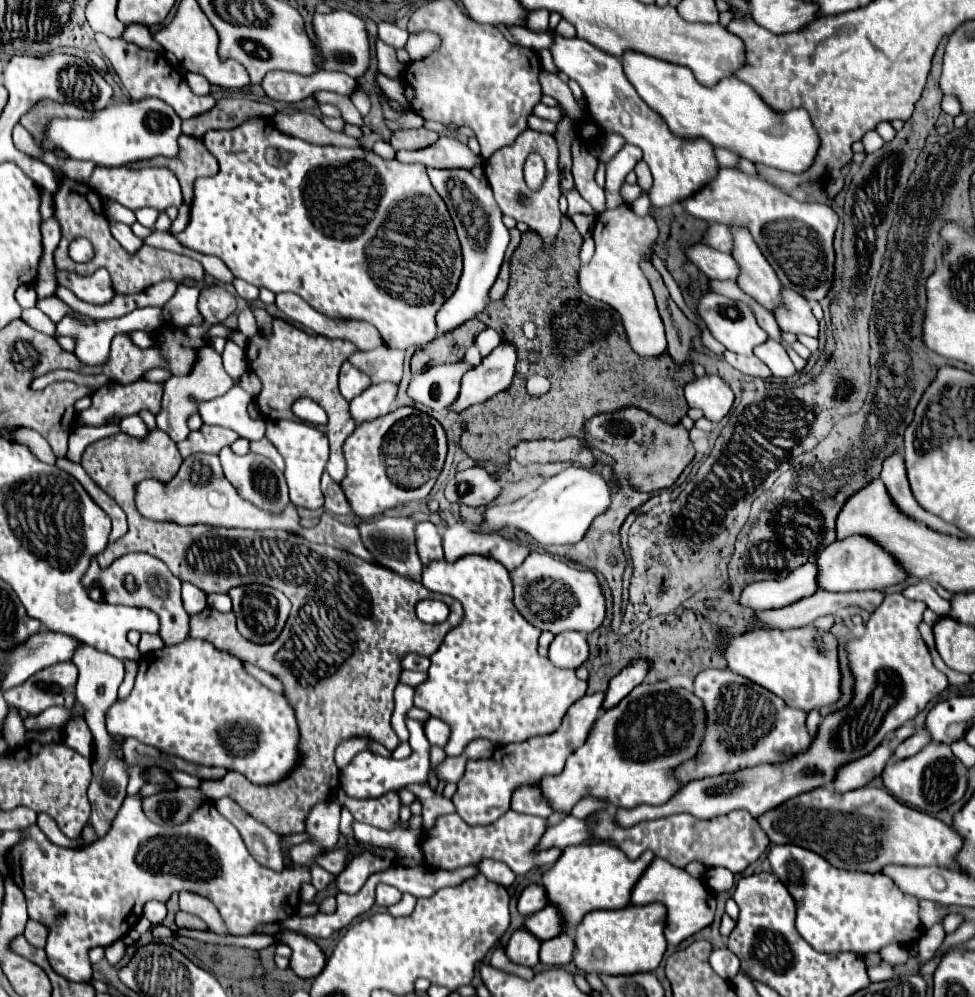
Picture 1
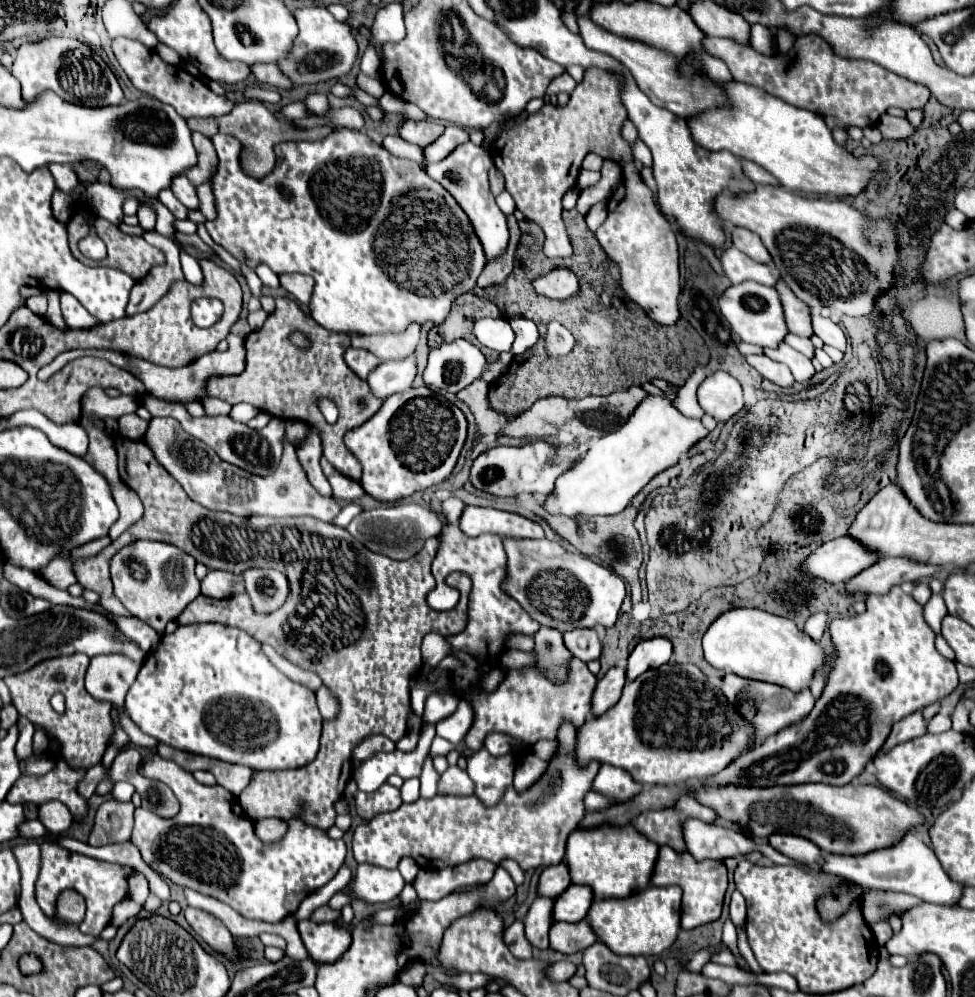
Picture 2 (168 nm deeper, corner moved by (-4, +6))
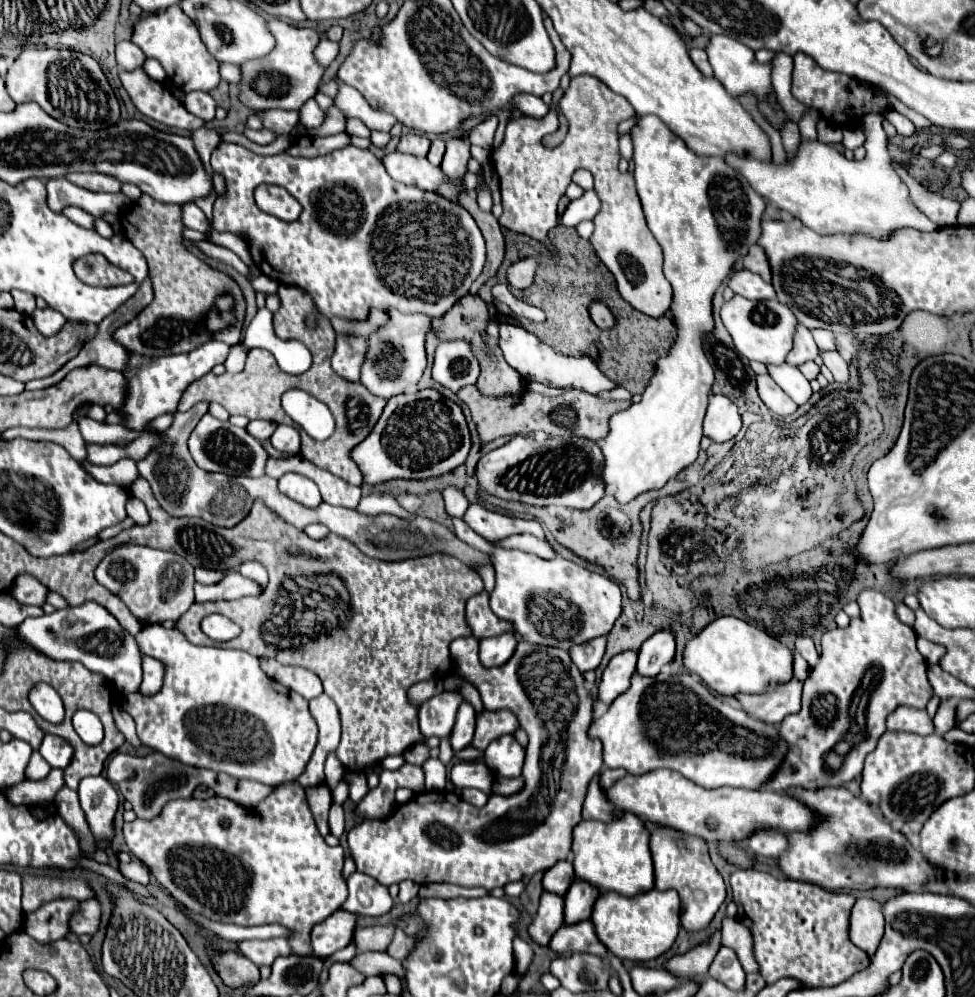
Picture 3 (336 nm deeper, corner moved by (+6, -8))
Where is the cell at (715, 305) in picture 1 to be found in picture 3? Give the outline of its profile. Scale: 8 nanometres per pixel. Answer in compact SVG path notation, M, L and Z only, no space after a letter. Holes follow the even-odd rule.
M735 295L721 307L721 319L735 343L735 349L751 361L759 361L765 365L781 365L793 347L797 319L795 315L791 315L791 309L783 307L777 299L749 301L745 297Z

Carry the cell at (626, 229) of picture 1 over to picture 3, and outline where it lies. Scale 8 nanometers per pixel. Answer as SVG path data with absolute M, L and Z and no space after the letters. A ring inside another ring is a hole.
M579 75L579 79L571 79L569 89L565 91L565 95L561 97L561 101L565 101L565 117L569 121L569 131L567 137L561 145L547 149L541 139L547 133L553 133L559 127L559 119L553 111L549 111L543 119L533 119L533 117L521 117L515 121L507 123L505 129L505 139L503 143L491 151L491 163L495 173L499 175L499 189L501 189L501 203L503 203L503 215L499 219L499 223L511 231L529 235L533 239L537 239L539 243L545 245L547 253L551 259L559 259L559 255L555 253L555 247L551 245L549 239L549 231L557 225L557 203L561 199L561 195L565 193L571 175L575 169L587 169L593 173L595 183L597 183L597 193L601 195L601 211L595 215L593 223L595 223L595 231L591 235L591 245L597 253L597 257L603 261L603 265L613 273L619 293L621 297L637 311L641 311L647 317L659 319L667 313L667 309L673 303L673 289L671 283L665 279L663 275L663 257L661 257L661 247L655 241L655 237L651 235L651 231L645 225L645 217L641 211L641 203L635 191L635 179L629 173L623 175L619 173L617 165L619 165L619 135L617 135L617 125L623 119L629 119L635 115L635 109L629 105L627 99L623 99L621 95L613 93L603 81L589 77L589 75Z

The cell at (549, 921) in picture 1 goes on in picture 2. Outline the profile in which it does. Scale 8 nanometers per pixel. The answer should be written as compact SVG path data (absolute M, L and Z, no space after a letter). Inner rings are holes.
M569 885L565 893L561 893L561 897L555 899L553 919L577 923L587 915L591 901L593 901L593 893L589 893L585 885Z

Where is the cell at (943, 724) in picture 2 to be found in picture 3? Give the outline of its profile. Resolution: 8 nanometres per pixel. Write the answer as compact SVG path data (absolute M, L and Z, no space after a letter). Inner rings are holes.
M943 701L933 719L933 725L935 725L935 733L943 737L951 727L955 727L955 707L945 705L945 701Z

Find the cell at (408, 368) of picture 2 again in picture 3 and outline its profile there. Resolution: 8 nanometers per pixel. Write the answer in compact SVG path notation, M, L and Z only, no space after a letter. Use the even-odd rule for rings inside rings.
M389 311L389 323L369 339L369 351L363 363L361 383L375 397L383 397L383 399L389 399L391 395L401 395L401 393L407 393L407 389L413 389L419 383L427 365L423 341L429 329L431 329L431 319L423 315L403 315L399 311Z

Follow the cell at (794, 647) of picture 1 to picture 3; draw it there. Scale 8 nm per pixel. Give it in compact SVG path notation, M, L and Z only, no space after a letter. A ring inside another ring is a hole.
M719 617L697 633L683 651L683 663L721 695L767 693L773 685L783 685L793 677L793 653L781 641L737 617Z

